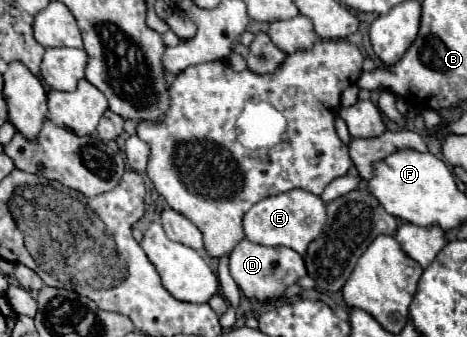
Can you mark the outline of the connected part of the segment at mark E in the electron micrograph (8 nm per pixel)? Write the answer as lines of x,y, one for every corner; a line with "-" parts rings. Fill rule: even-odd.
293,189
275,197
267,197
261,199
259,203
255,203
245,215
243,215
243,233
245,239
249,241
257,241
259,245
285,245
293,251
297,251
299,255
305,255
307,245
319,237
323,225
327,221
325,215
325,203
303,189

